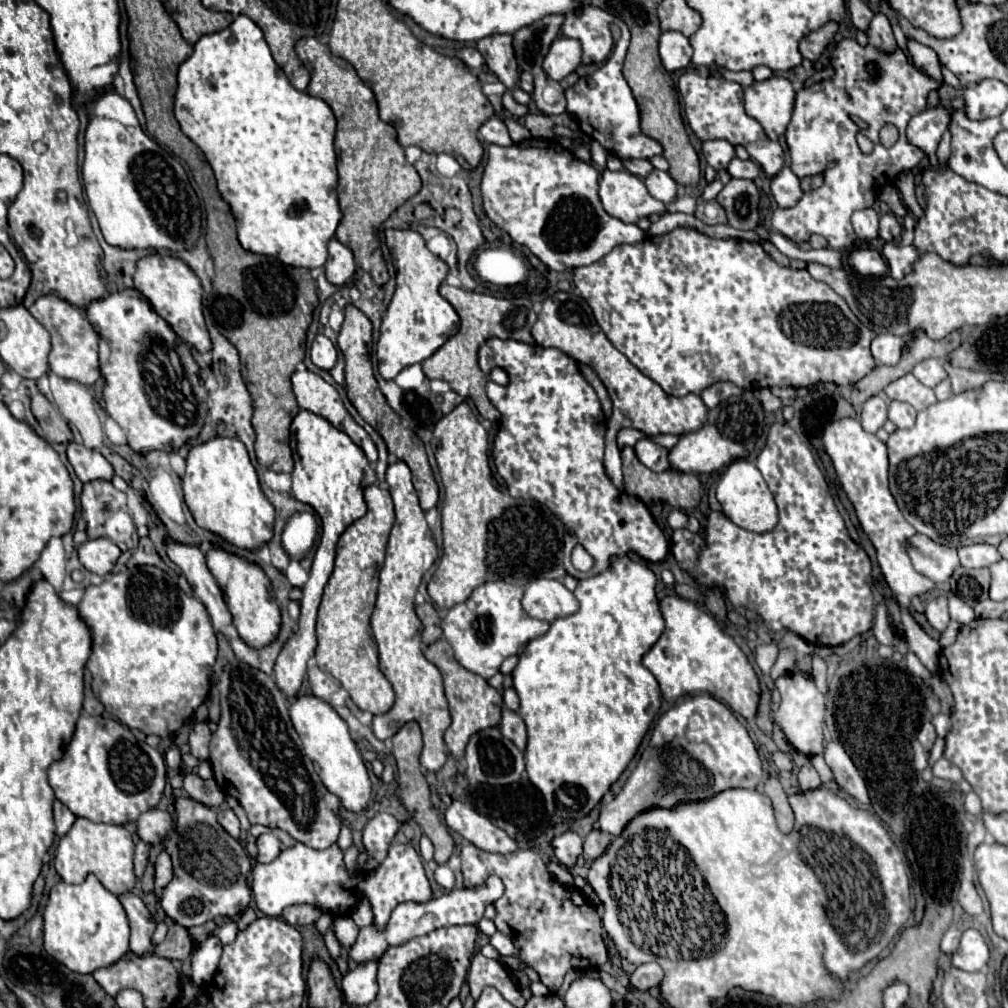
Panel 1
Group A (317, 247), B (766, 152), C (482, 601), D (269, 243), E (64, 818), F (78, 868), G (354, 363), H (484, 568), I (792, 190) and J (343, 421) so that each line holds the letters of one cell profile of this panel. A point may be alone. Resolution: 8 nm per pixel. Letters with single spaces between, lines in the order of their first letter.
A D
B
C
E
F
G
H
I
J

